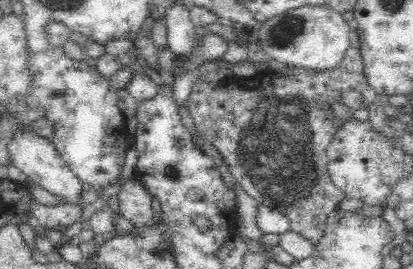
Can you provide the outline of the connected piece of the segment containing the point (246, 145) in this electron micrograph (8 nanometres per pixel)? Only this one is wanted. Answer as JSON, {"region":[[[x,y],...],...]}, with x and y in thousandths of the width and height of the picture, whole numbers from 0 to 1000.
{"region":[[[847,175],[838,186],[833,223],[823,227],[818,245],[811,245],[794,264],[717,264],[717,257],[702,257],[700,245],[692,245],[700,260],[697,275],[678,275],[651,260],[605,290],[579,290],[576,297],[571,297],[567,283],[540,290],[528,305],[487,305],[484,297],[475,297],[465,320],[465,342],[460,342],[460,357],[455,357],[453,409],[460,416],[460,431],[470,450],[470,468],[475,472],[479,502],[487,517],[504,524],[523,546],[523,554],[528,554],[528,569],[538,576],[538,591],[542,591],[552,632],[559,639],[562,654],[567,654],[571,677],[581,684],[586,703],[615,736],[625,758],[637,758],[683,792],[683,799],[697,814],[697,829],[702,829],[702,859],[731,874],[736,885],[755,896],[755,907],[760,907],[775,885],[775,874],[785,866],[785,848],[789,848],[789,818],[794,818],[794,796],[801,796],[809,781],[814,781],[823,751],[833,751],[833,743],[843,736],[838,710],[809,688],[797,632],[792,628],[794,595],[789,565],[794,543],[801,543],[801,532],[811,520],[814,498],[823,487],[831,457],[855,439],[852,401],[843,401],[843,394],[835,394],[828,379],[821,379],[816,372],[816,349],[843,338],[872,342],[872,349],[881,357],[886,387],[915,379],[915,353],[910,353],[906,338],[896,335],[891,309],[886,309],[886,290],[881,286],[881,271],[877,271],[877,249],[869,182]]]}

